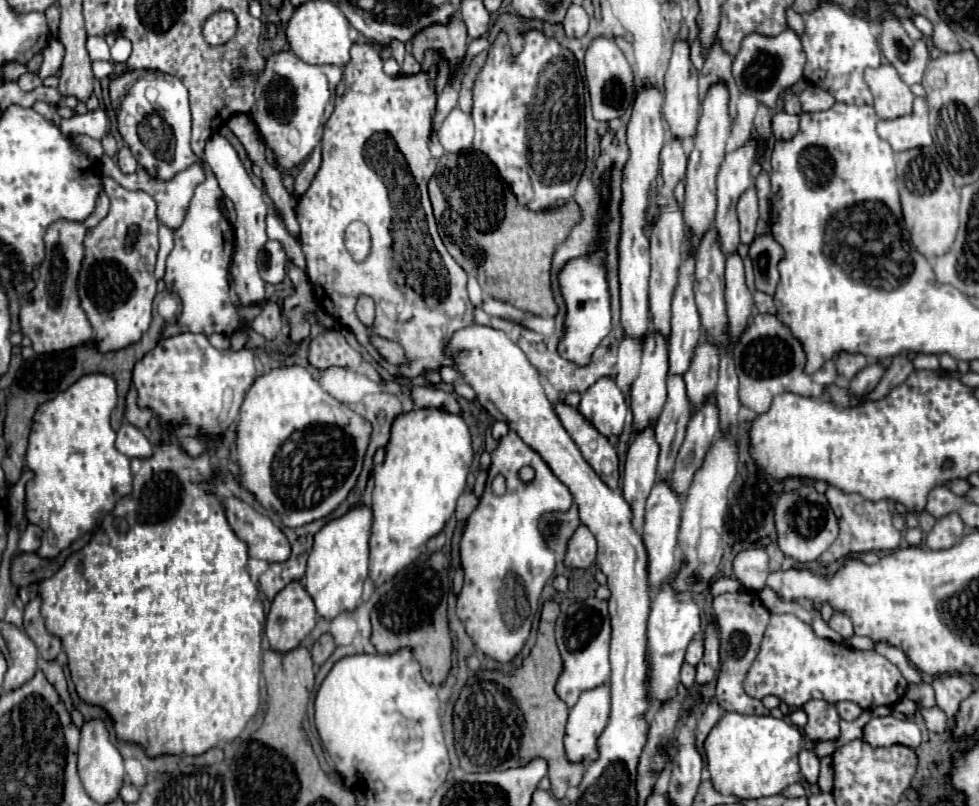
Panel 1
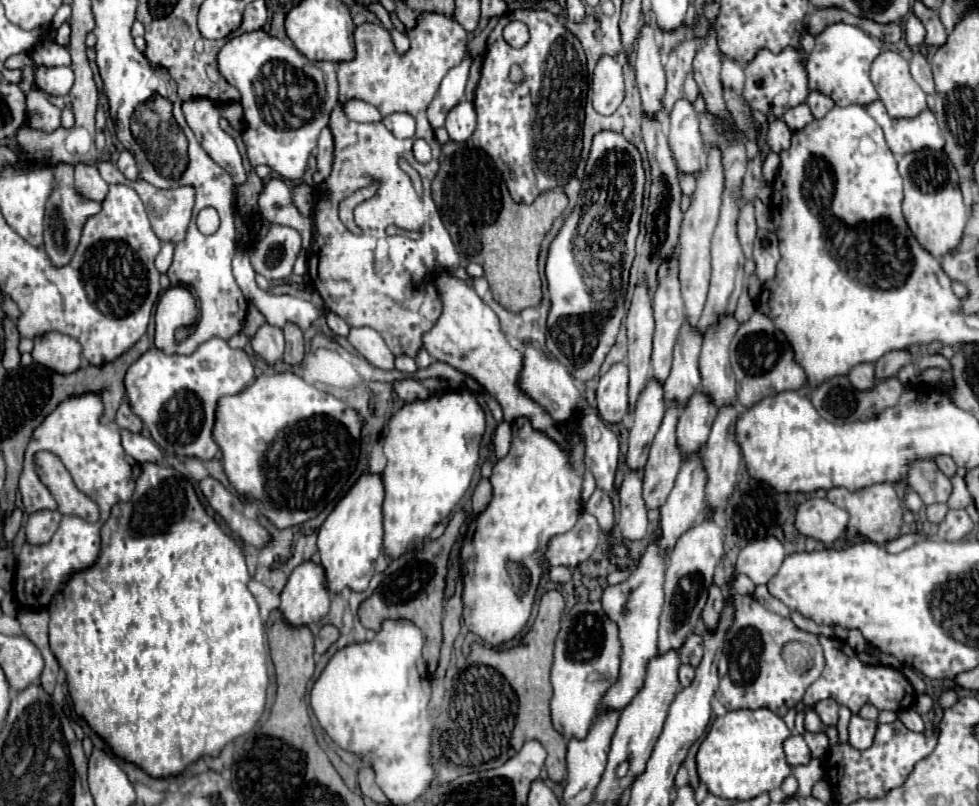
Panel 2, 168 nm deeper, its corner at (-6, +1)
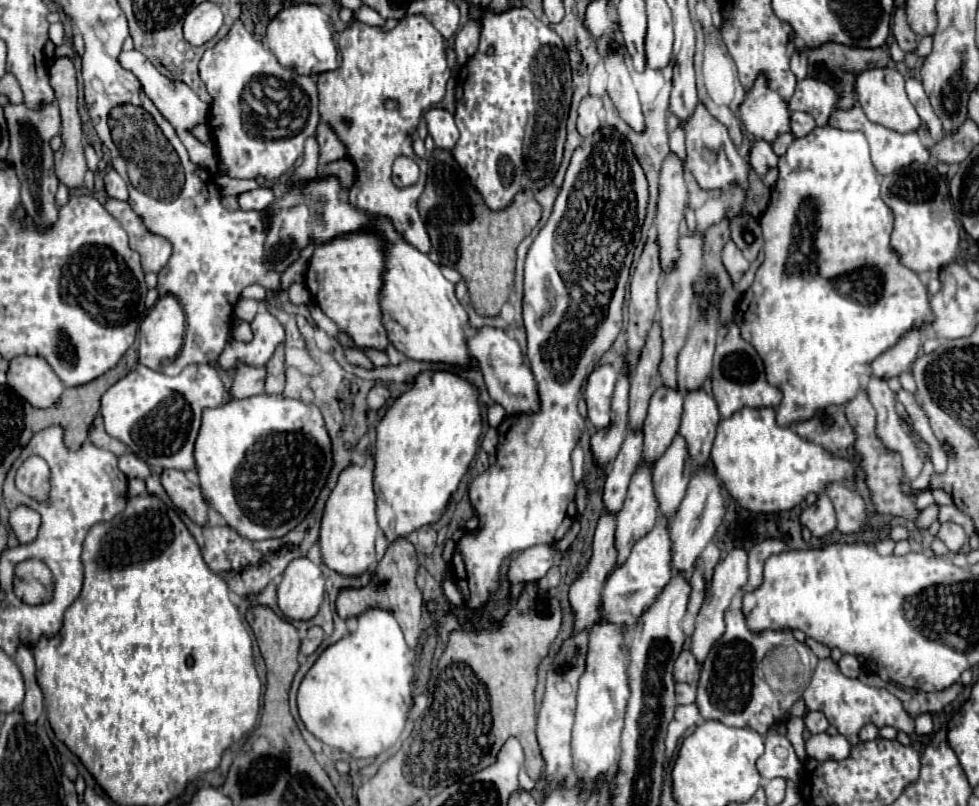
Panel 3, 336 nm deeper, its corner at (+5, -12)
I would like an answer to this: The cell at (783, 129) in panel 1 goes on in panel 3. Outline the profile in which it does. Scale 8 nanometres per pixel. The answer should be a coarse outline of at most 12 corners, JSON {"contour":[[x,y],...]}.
{"contour":[[765,140],[751,146],[751,166],[763,176],[777,166],[777,154]]}

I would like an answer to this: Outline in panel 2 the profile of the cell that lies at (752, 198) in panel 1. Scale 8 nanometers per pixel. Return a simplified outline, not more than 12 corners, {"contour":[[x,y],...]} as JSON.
{"contour":[[746,203],[738,217],[738,239],[746,259],[752,259],[756,237],[754,205]]}

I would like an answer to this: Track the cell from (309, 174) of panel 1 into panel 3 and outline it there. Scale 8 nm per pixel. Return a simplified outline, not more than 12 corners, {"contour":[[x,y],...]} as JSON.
{"contour":[[325,122],[317,126],[319,162],[345,158],[343,144]]}

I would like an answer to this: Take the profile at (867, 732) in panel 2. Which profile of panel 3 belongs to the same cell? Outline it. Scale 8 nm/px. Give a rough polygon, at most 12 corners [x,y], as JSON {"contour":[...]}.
{"contour":[[813,734],[805,742],[809,758],[845,760],[851,744],[845,736]]}

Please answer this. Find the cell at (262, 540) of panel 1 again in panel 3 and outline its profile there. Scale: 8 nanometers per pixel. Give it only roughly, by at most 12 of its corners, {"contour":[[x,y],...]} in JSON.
{"contour":[[163,470],[163,488],[195,524],[205,526],[209,504],[185,472]]}

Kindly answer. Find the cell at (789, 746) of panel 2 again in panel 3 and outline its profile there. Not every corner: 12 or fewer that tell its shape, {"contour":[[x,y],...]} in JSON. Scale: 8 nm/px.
{"contour":[[765,736],[757,766],[763,784],[777,776],[799,778],[801,762],[791,742]]}

